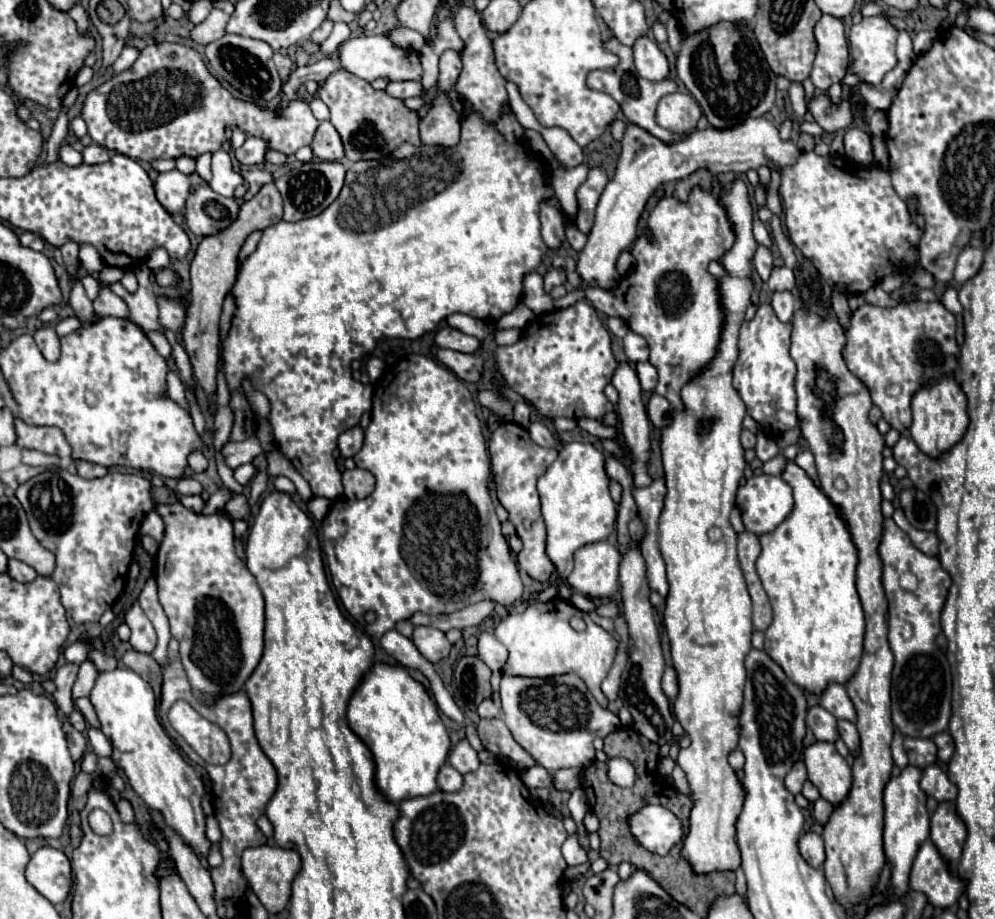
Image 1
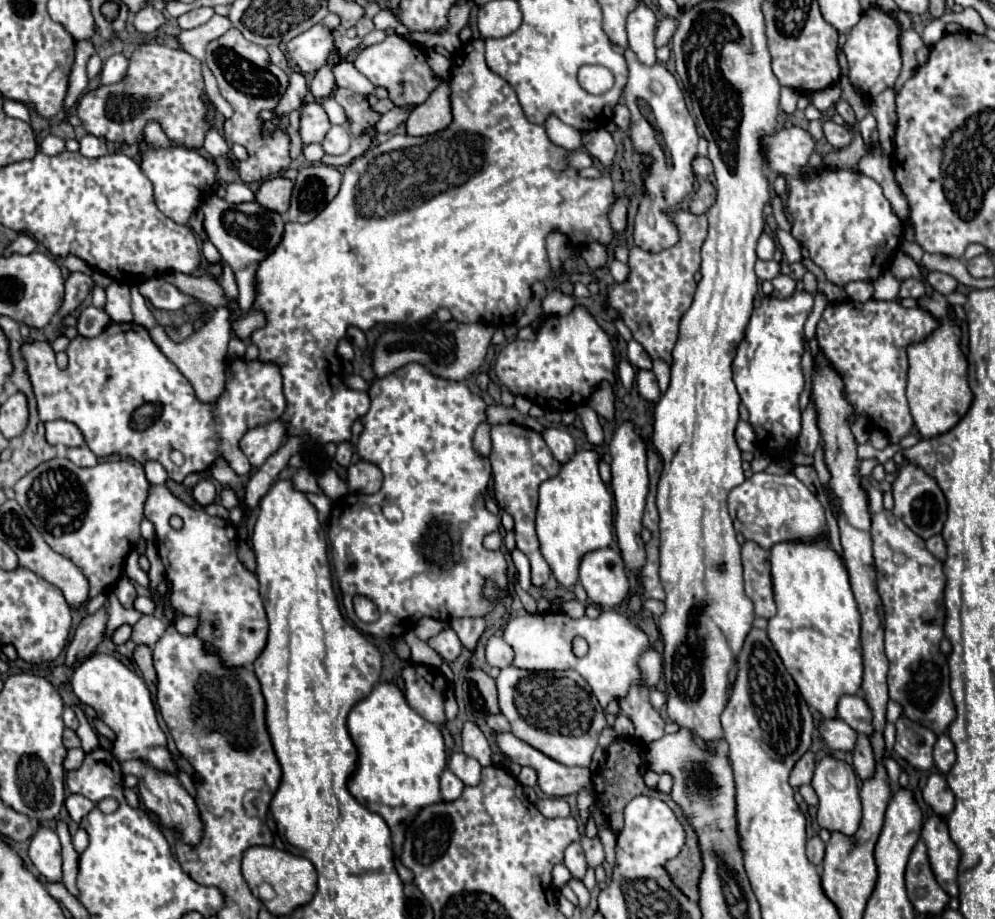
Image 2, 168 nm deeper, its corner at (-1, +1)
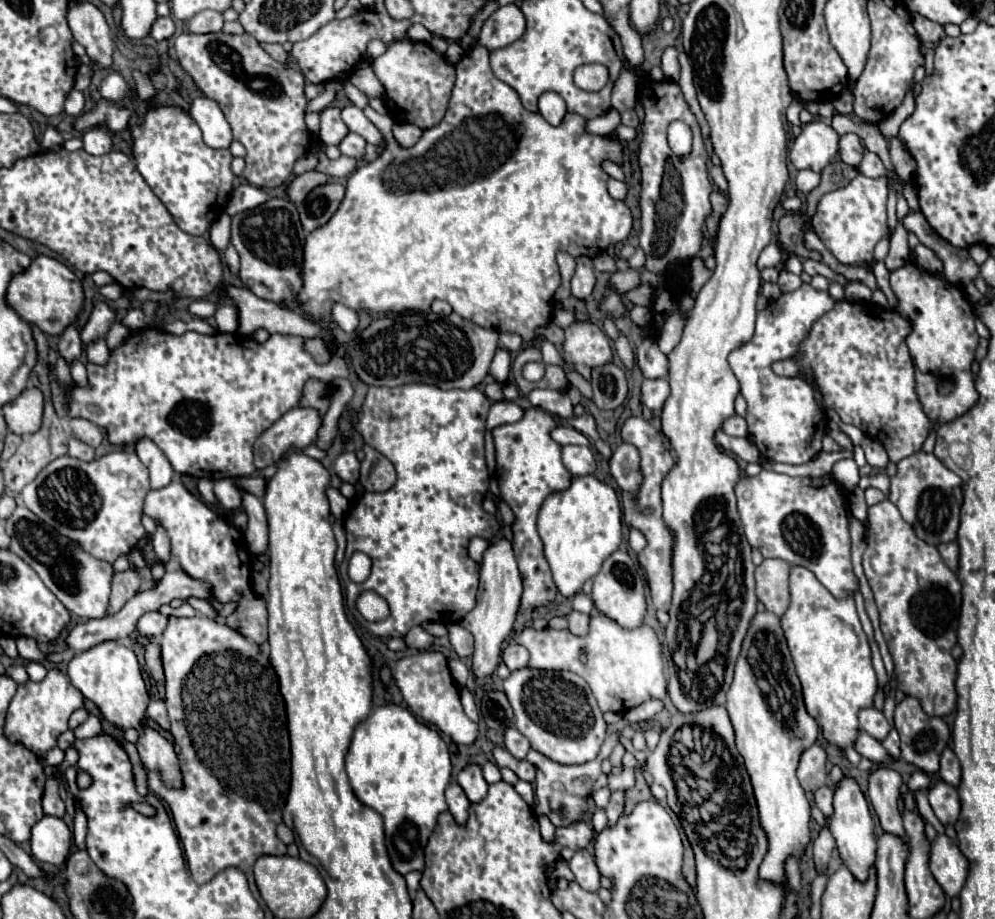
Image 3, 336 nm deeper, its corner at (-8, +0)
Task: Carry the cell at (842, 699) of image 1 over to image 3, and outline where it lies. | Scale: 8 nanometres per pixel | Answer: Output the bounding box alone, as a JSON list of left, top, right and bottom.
[857,707,891,741]

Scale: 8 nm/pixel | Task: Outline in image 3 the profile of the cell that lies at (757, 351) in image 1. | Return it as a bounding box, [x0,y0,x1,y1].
[729,283,835,465]

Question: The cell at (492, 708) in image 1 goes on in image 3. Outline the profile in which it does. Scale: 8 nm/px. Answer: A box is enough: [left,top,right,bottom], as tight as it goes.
[503,727,531,759]

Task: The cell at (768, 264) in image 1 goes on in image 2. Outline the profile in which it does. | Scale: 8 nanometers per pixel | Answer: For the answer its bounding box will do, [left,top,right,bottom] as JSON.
[756,260,780,280]

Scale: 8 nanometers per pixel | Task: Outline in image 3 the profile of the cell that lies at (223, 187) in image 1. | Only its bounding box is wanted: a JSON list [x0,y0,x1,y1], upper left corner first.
[191,97,233,149]

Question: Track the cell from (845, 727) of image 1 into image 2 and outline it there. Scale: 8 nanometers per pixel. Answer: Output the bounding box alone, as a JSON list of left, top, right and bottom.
[854,734,876,780]

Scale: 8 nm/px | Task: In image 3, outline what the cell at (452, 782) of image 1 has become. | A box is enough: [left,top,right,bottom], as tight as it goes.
[445,781,469,825]

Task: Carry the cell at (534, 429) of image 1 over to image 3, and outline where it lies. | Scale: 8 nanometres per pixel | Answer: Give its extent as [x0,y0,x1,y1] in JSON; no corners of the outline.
[561,445,595,477]

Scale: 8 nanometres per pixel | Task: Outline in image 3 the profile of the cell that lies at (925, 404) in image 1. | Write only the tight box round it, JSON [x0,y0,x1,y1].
[891,265,979,423]

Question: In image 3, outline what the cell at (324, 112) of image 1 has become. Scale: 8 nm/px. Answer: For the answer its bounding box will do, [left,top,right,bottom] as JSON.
[341,105,385,147]

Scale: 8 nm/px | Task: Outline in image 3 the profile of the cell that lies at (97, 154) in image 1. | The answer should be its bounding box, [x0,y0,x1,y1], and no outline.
[83,127,111,155]

